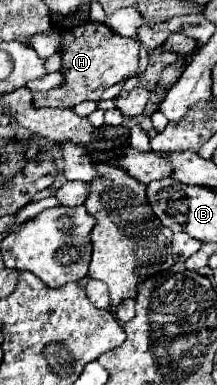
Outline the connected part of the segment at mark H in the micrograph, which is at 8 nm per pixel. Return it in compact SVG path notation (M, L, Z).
M83 22L73 28L63 28L63 32L59 32L59 54L63 84L47 92L35 92L35 108L73 108L85 100L97 102L105 88L119 84L139 68L139 44L115 34L101 22Z

